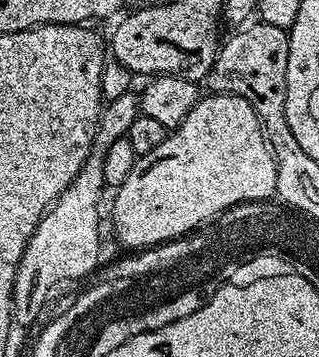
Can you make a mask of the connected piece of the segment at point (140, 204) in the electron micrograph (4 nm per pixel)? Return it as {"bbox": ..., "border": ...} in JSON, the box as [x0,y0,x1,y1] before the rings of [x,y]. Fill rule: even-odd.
{"bbox":[111,93,276,251],"border":[[[211,93],[210,95],[200,96],[199,101],[193,107],[193,111],[189,111],[187,118],[175,130],[168,132],[167,138],[154,151],[136,156],[133,171],[129,171],[129,179],[125,179],[125,183],[121,183],[114,190],[115,202],[111,205],[111,221],[115,224],[115,237],[124,245],[124,250],[127,251],[140,251],[152,246],[161,246],[166,242],[172,242],[190,234],[192,231],[198,230],[200,228],[198,225],[202,221],[207,221],[210,217],[210,221],[218,218],[220,213],[231,208],[232,205],[242,205],[250,203],[249,201],[263,203],[268,200],[266,197],[274,198],[276,196],[276,183],[275,156],[271,153],[271,147],[267,143],[267,138],[263,135],[263,128],[253,111],[253,107],[249,107],[249,103],[245,103],[245,99],[234,97],[231,93]]]}

